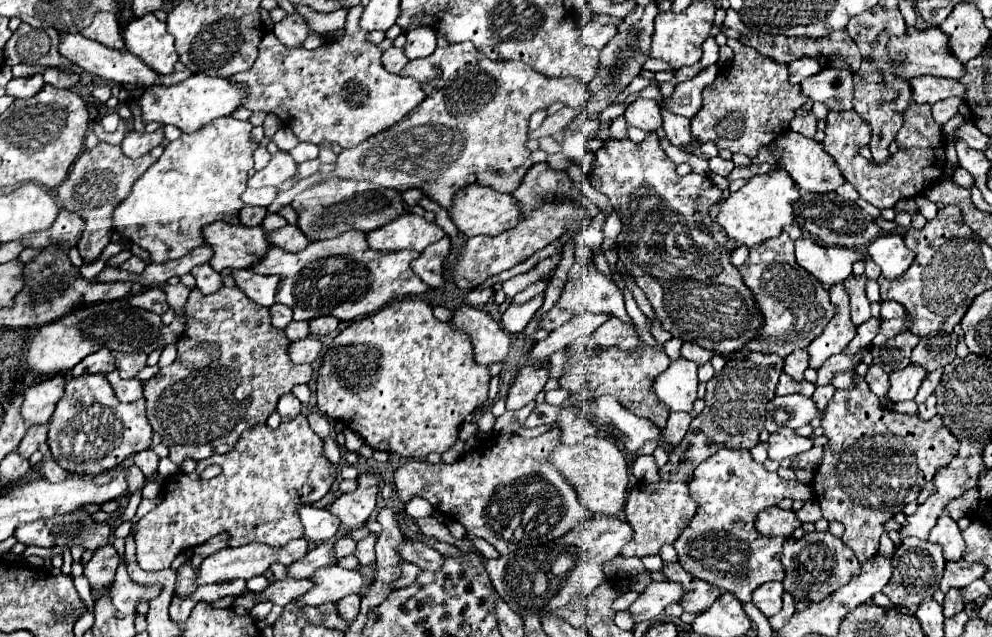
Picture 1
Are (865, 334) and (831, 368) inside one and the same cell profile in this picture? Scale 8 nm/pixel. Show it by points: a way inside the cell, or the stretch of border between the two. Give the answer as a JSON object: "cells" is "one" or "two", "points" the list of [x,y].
{"cells":"two","points":[[844,353],[856,353],[860,348],[871,345]]}

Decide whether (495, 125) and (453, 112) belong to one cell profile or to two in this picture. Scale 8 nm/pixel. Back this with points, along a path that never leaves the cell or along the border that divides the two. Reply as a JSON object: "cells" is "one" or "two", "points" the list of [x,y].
{"cells":"one","points":[[496,123],[484,123]]}

